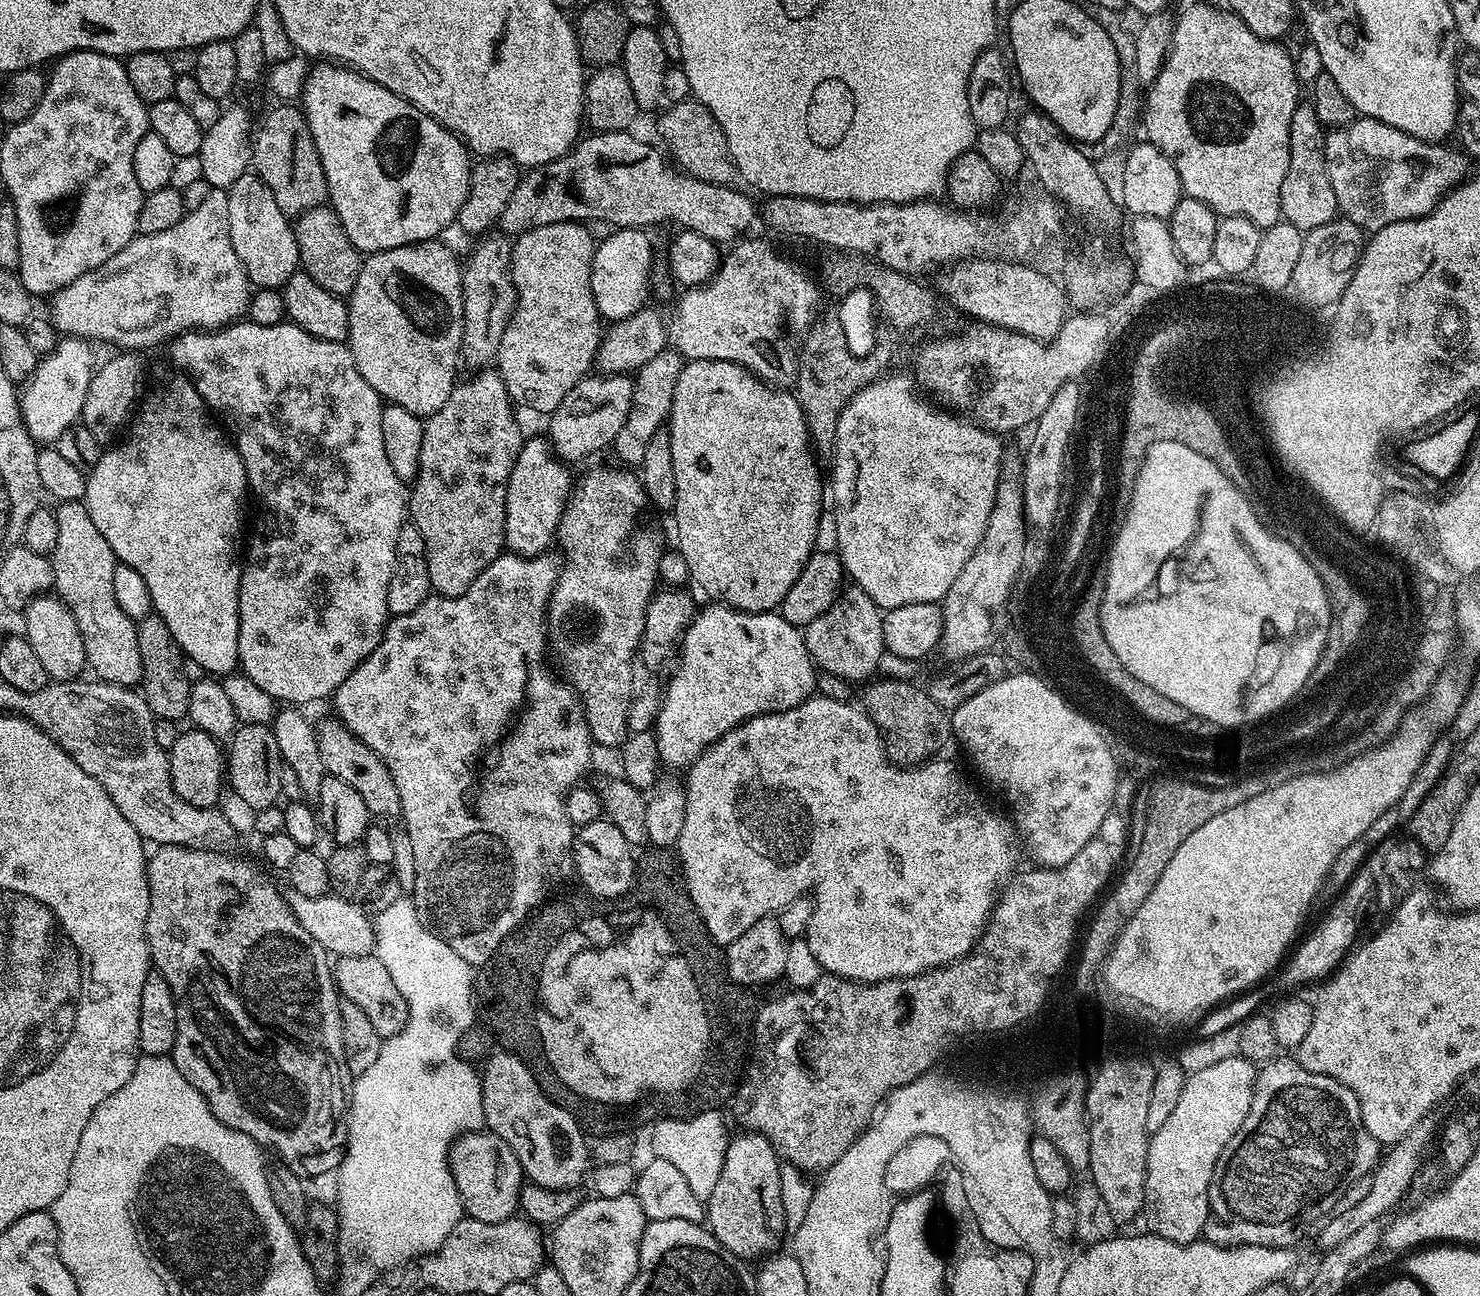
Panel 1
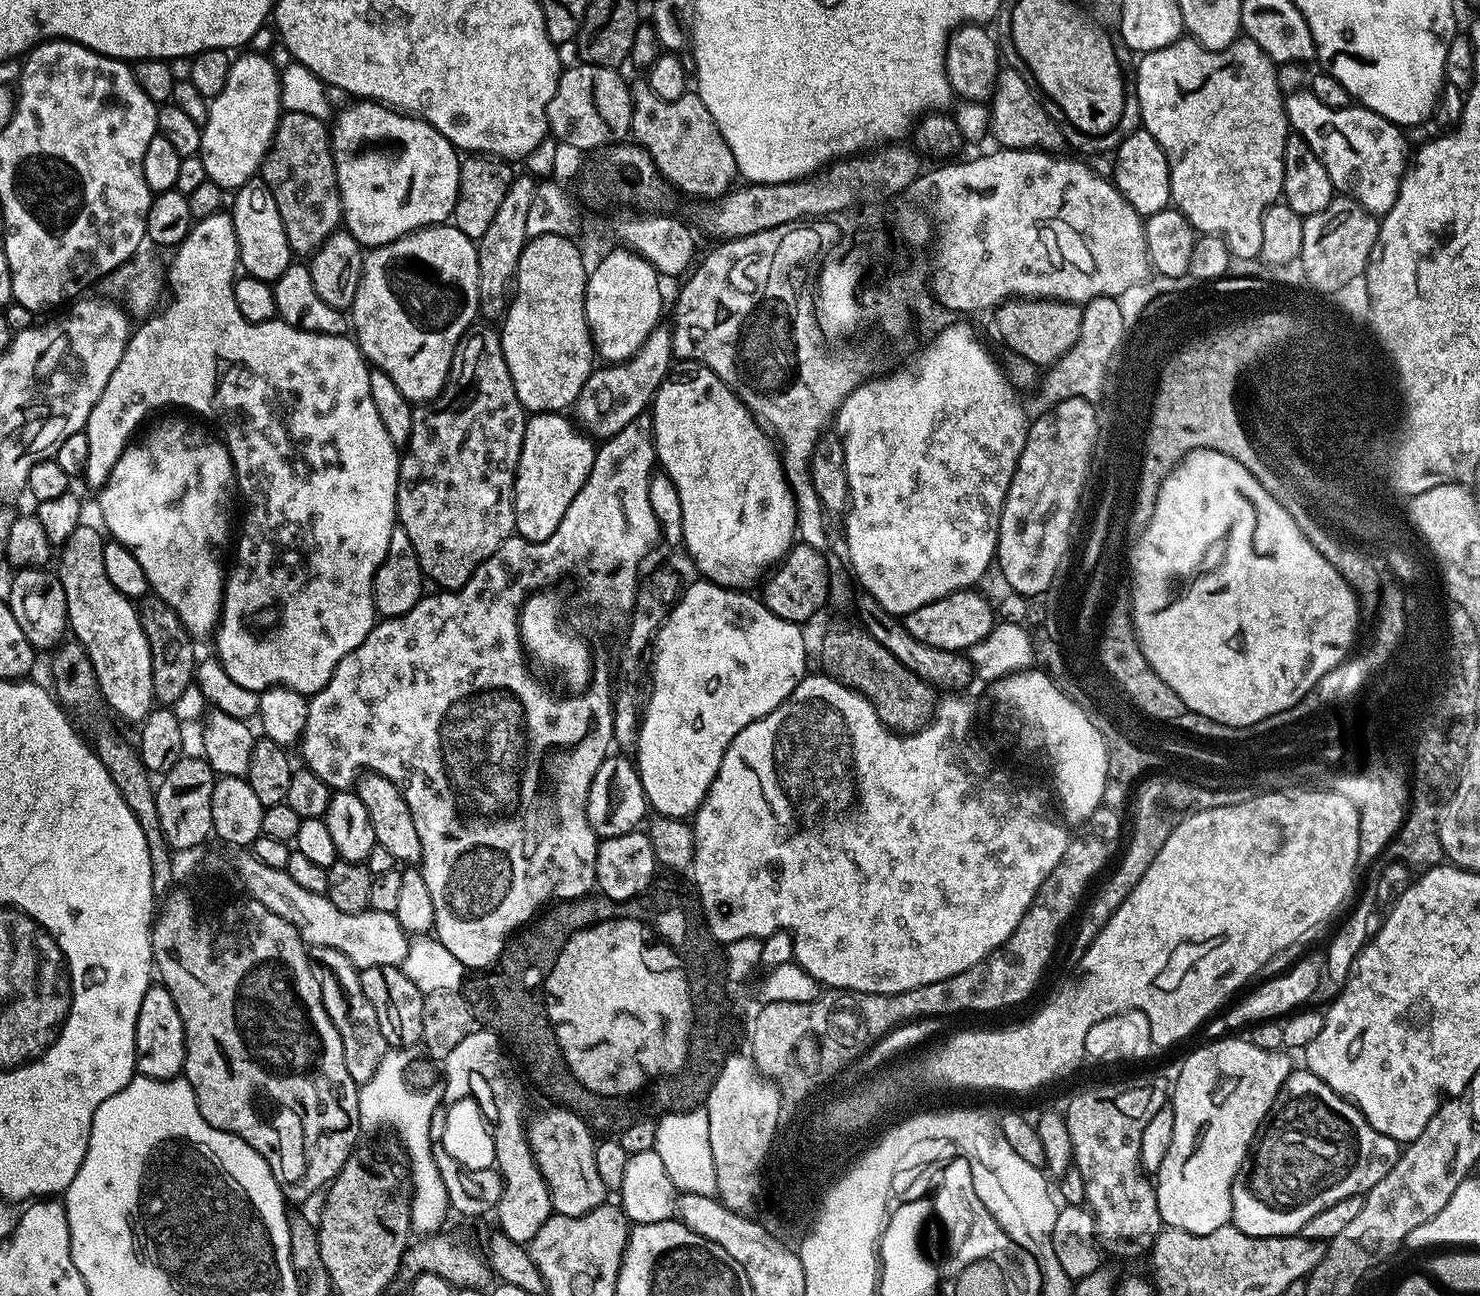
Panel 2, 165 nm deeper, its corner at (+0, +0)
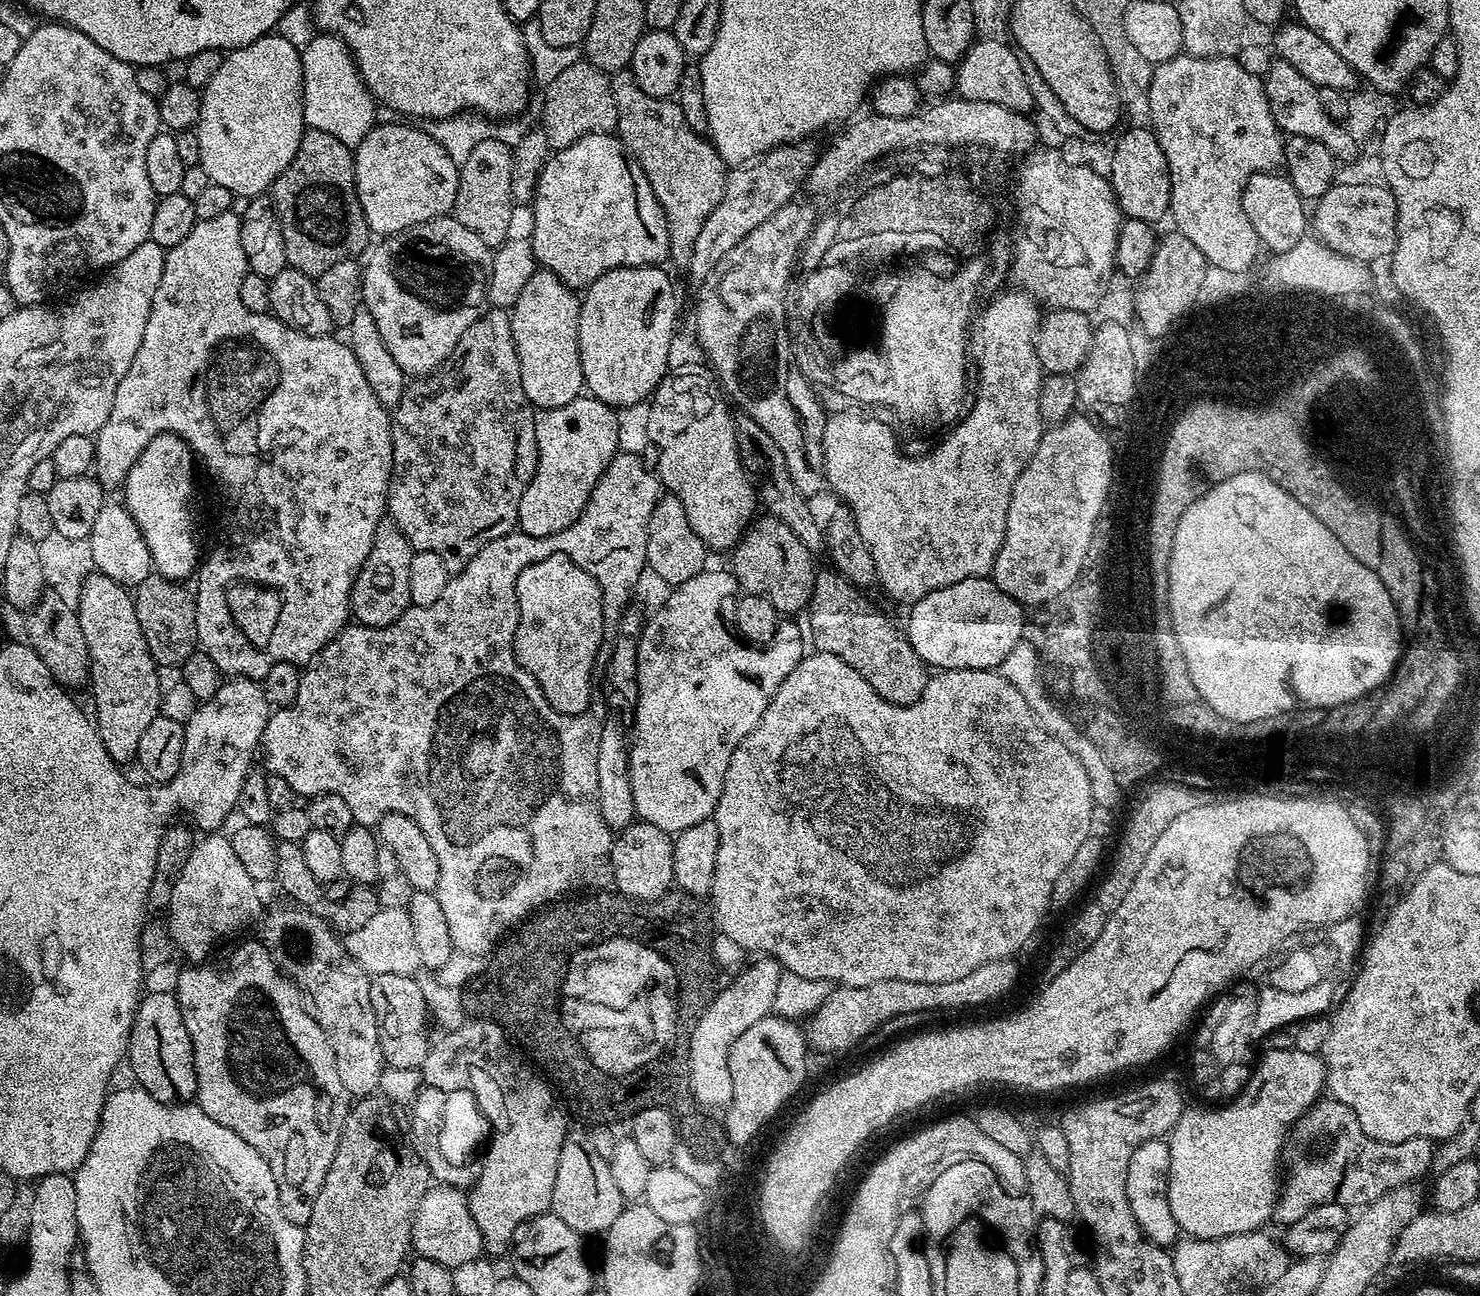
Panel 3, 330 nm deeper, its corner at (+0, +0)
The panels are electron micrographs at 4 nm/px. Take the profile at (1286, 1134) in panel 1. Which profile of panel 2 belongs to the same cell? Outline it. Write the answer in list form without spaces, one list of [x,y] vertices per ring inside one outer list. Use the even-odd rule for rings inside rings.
[[[1294,1070],[1284,1083],[1284,1088],[1278,1094],[1278,1098],[1274,1102],[1274,1106],[1262,1131],[1254,1141],[1254,1147],[1250,1153],[1250,1159],[1247,1161],[1246,1167],[1232,1184],[1231,1223],[1238,1230],[1242,1230],[1242,1234],[1246,1234],[1247,1236],[1297,1235],[1302,1230],[1302,1226],[1306,1226],[1306,1222],[1310,1222],[1310,1218],[1314,1218],[1314,1214],[1326,1210],[1326,1206],[1334,1206],[1334,1202],[1342,1202],[1342,1198],[1364,1196],[1367,1194],[1378,1182],[1382,1182],[1382,1178],[1386,1178],[1386,1174],[1390,1174],[1394,1162],[1398,1162],[1398,1158],[1401,1155],[1401,1141],[1390,1138],[1386,1134],[1378,1134],[1378,1130],[1374,1130],[1374,1126],[1370,1126],[1366,1122],[1364,1115],[1350,1101],[1344,1100],[1337,1092],[1330,1090],[1330,1086],[1326,1086],[1326,1082],[1319,1080],[1313,1072]]]

